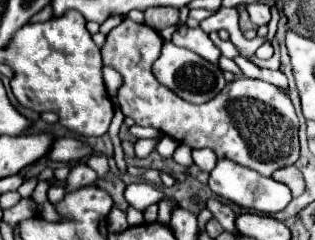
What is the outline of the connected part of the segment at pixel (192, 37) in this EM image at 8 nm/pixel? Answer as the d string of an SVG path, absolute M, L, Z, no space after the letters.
M179 26L177 32L173 34L173 40L171 40L175 46L181 46L181 48L187 48L195 54L199 54L201 58L205 58L207 62L213 62L217 64L221 56L219 48L211 42L211 38L199 30L199 28L187 28L187 26Z

